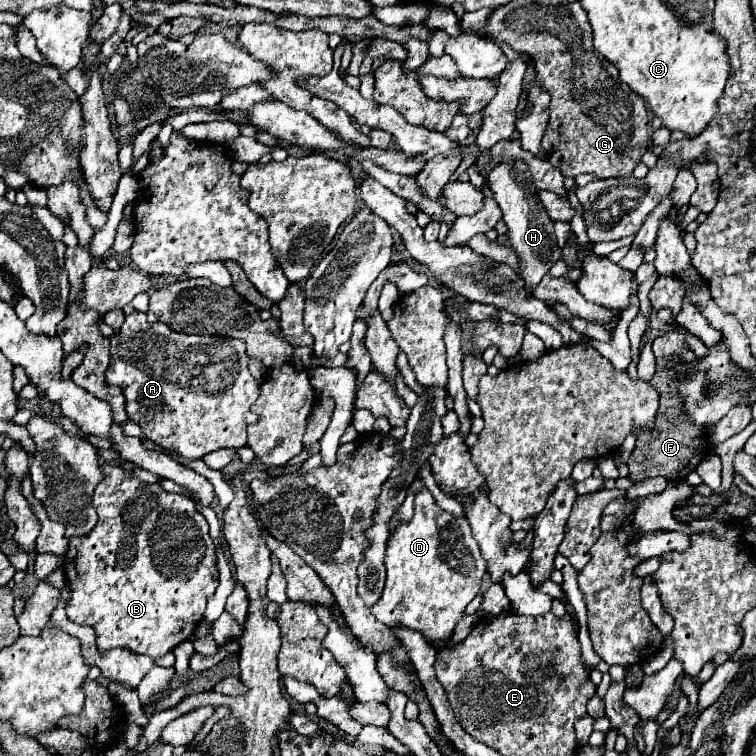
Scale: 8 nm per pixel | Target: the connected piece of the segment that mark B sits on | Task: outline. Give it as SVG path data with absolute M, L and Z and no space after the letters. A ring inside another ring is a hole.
M106 464L104 474L106 478L92 498L98 512L98 524L90 534L70 538L64 556L64 572L72 590L66 614L76 624L88 624L96 630L100 652L128 648L136 654L160 658L194 634L204 618L206 602L218 586L212 578L216 554L208 522L194 508L190 498L170 494L162 486L144 484L128 468Z

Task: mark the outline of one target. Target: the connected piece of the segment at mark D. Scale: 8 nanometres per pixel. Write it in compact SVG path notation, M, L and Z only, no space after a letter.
M422 488L414 500L414 516L408 522L400 522L386 546L386 586L378 602L372 606L372 614L384 622L388 628L406 626L424 634L424 638L440 638L446 640L458 620L464 616L464 608L476 598L480 592L482 576L484 576L484 558L476 540L472 538L472 530L464 516L454 516L442 510L428 488Z

